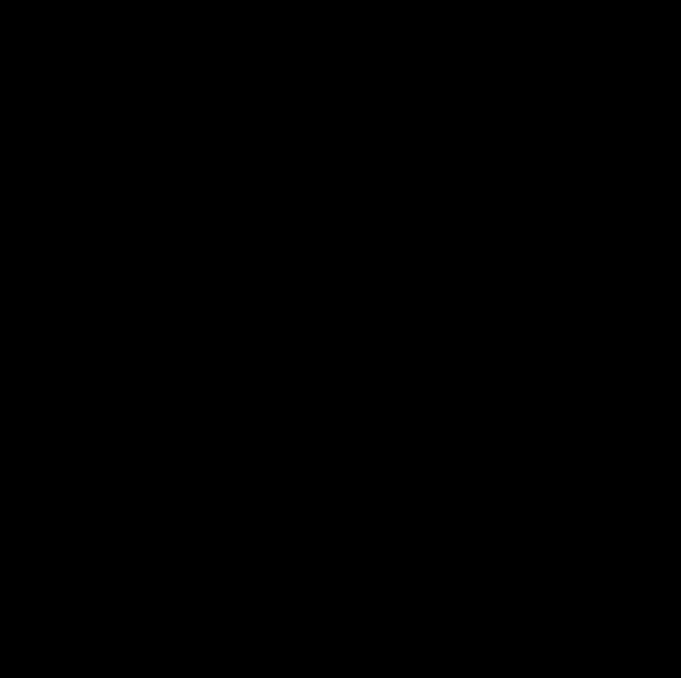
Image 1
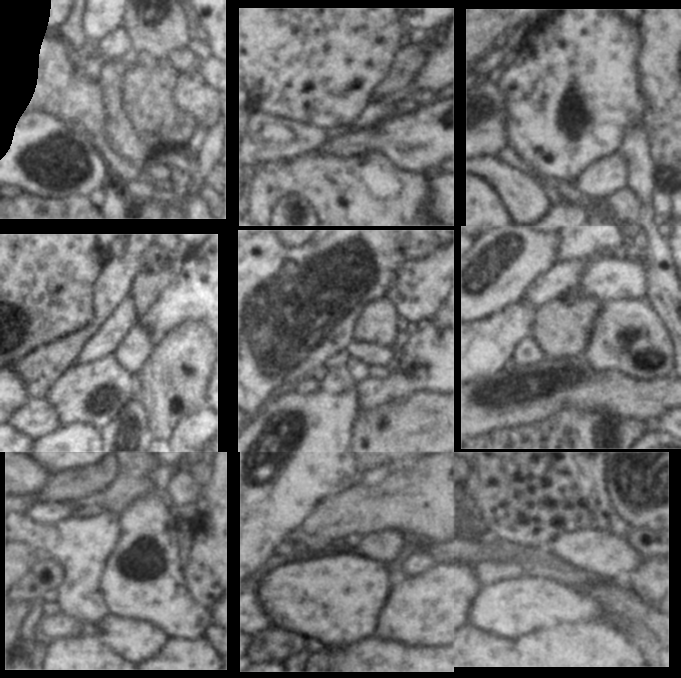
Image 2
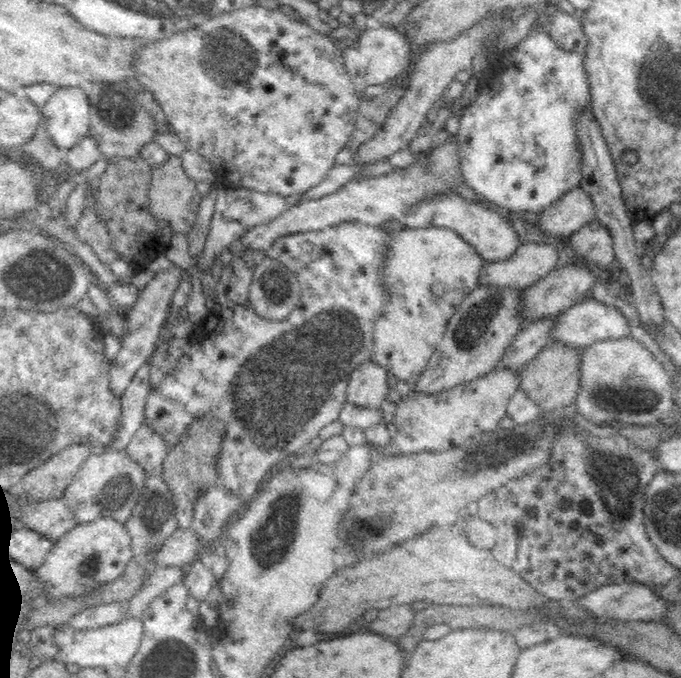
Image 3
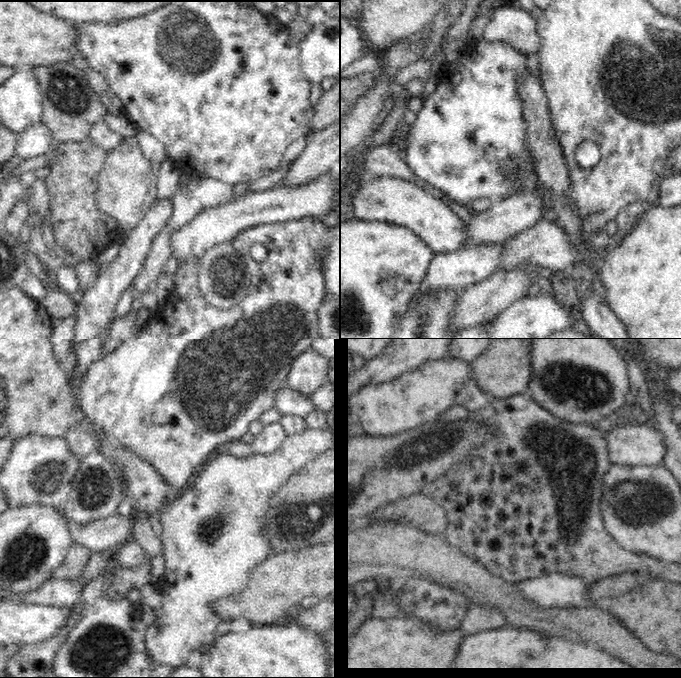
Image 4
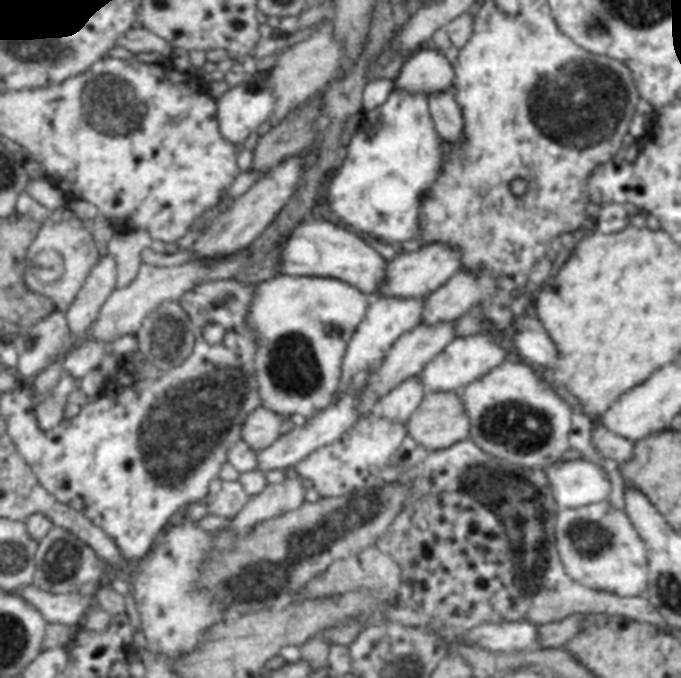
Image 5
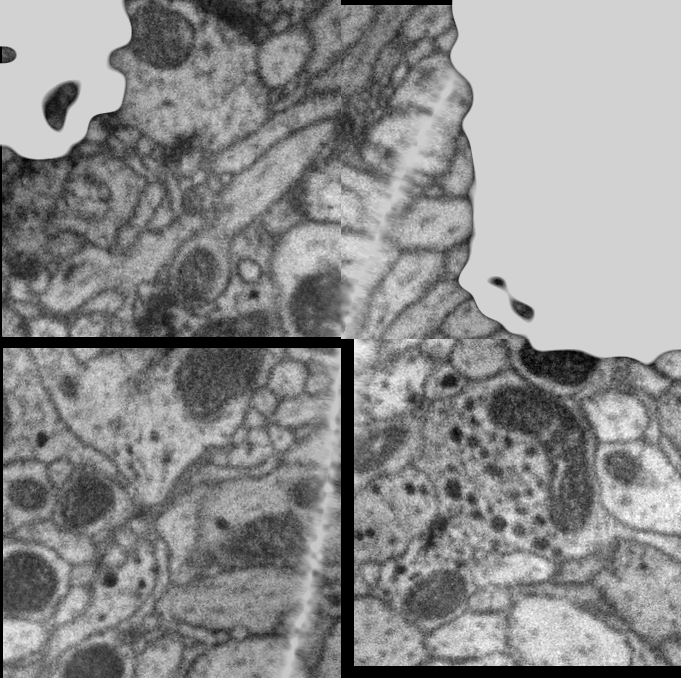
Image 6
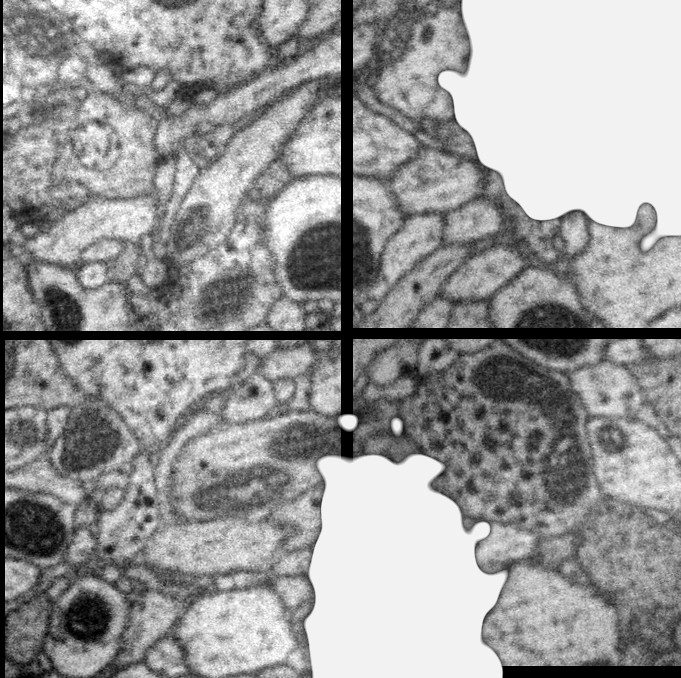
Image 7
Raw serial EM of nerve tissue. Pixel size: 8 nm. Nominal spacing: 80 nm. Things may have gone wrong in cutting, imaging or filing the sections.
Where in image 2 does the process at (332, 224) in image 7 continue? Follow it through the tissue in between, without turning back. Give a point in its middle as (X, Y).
(470, 205)

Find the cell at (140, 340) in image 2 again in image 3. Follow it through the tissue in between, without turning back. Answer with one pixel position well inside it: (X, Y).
(148, 447)

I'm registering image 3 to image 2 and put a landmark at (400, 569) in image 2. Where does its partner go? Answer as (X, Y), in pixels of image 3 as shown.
(422, 637)

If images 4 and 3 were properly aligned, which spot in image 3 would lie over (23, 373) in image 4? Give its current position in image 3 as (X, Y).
(79, 394)

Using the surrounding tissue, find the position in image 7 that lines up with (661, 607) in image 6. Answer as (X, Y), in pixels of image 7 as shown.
(653, 581)

